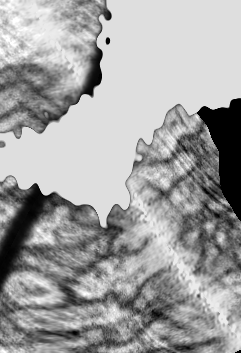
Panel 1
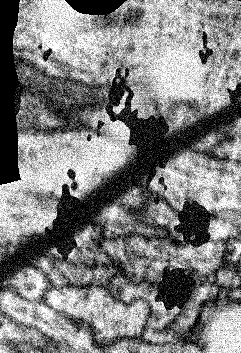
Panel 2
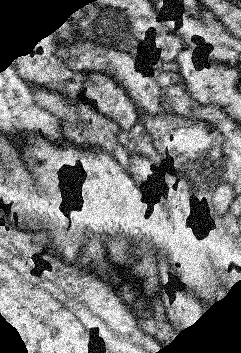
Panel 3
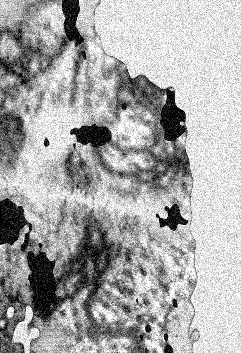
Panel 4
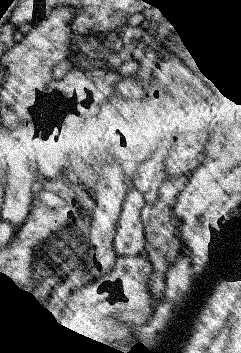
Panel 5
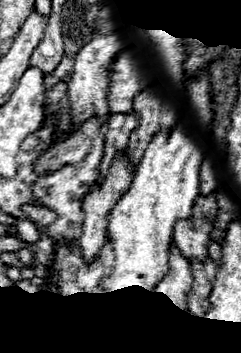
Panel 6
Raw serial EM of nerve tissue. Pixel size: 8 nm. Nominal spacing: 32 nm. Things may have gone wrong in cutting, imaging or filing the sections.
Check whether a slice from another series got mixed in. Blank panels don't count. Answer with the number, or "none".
4

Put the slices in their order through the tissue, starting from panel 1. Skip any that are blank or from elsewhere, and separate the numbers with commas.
1, 2, 6, 5, 3

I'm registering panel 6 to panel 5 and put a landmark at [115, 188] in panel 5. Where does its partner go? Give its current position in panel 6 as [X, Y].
[88, 97]

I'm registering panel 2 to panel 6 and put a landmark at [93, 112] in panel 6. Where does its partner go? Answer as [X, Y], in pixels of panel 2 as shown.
[86, 241]

